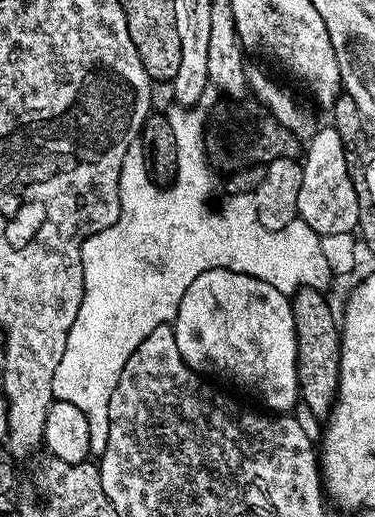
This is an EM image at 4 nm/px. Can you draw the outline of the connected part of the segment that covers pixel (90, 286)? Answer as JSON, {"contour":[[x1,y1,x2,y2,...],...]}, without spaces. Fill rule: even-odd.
{"contour":[[173,105,172,108,166,110,168,123,171,124,171,131,175,136,176,149,176,167,173,170,173,183,171,187,162,187,160,184,156,189,149,189,149,185,141,185,141,197,137,197,137,209,125,209,125,229,112,229,110,224,98,228,91,238,93,238,93,253,89,253,89,245,81,244,81,258,83,259,83,303,79,303,79,315,75,315,75,323,71,323,71,331,67,335,67,351,63,351,63,359,59,359,59,367,55,367,55,379,53,380,53,395,56,400,63,403,71,403,74,407,79,407,79,411,83,411,83,415,87,415,87,427,91,427,91,443,89,444,90,454,100,455,107,447,107,435,109,434,109,404,111,403,111,391,115,391,115,387,121,378,123,367,127,363,127,359,131,359,131,355,135,351,135,347,139,347,139,343,143,343,143,339,147,339,147,335,151,335,151,331,155,331,155,327,172,323,177,318,179,311,179,303,183,299,183,295,187,291,187,287,191,287,191,283,195,283,195,279,203,271,211,271,212,269,229,269,233,273,246,273,255,279,259,279,263,283,271,283,271,287,275,287,275,291,292,295,298,289,315,289,318,291,328,290,329,279,331,280,331,272,327,265,326,256,320,246,322,236,317,234,300,219,293,221,287,227,283,227,283,231,267,231,267,227,263,227,263,223,259,223,257,211,255,209,255,201,253,194,245,193,239,195,229,195,219,193,215,197,215,185,213,183,214,172,205,153,204,120,201,121,197,111,194,108,186,106]]}

